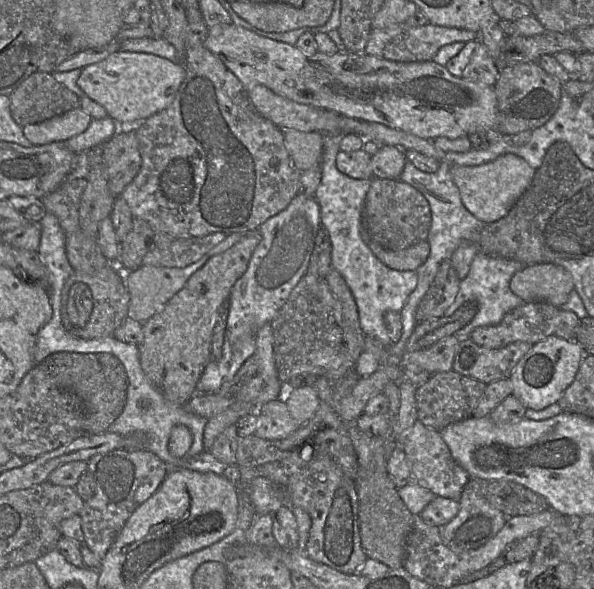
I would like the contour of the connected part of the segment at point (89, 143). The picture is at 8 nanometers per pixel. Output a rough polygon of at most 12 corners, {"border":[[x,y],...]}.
{"border":[[109,116],[93,119],[66,140],[77,154],[102,146],[121,128]]}

